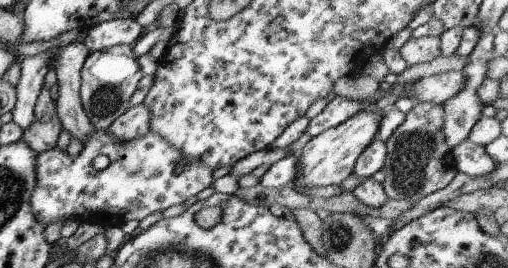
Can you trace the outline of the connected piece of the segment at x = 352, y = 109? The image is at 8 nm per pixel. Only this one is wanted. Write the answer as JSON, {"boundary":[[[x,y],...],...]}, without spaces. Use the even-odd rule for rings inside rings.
{"boundary":[[[335,96],[335,98],[332,98],[332,100],[326,104],[326,107],[320,114],[314,116],[314,118],[308,122],[305,133],[312,139],[330,128],[339,126],[354,114],[357,114],[362,109],[362,106],[369,107],[367,103],[360,104],[360,102]]]}

